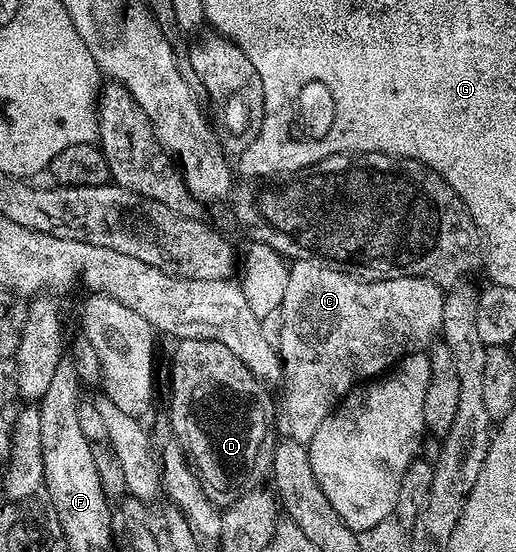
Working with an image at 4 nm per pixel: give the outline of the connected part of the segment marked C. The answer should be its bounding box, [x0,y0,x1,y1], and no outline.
[279,259,445,443]

